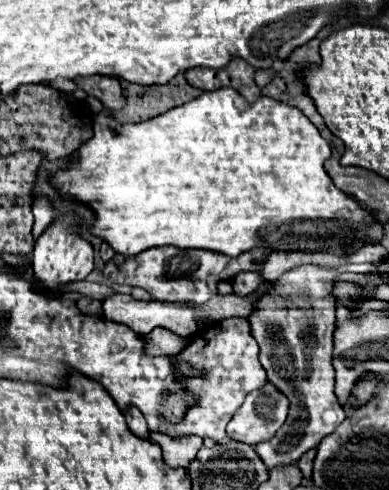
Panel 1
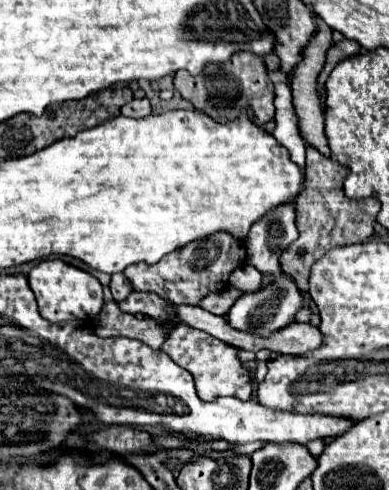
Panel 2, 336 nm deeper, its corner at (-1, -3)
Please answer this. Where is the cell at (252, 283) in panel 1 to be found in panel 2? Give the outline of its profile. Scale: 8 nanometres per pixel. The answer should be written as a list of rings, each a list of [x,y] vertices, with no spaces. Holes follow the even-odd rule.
[[[243,265],[231,273],[231,287],[239,289],[241,293],[255,293],[261,289],[261,273],[255,271],[251,265]]]

